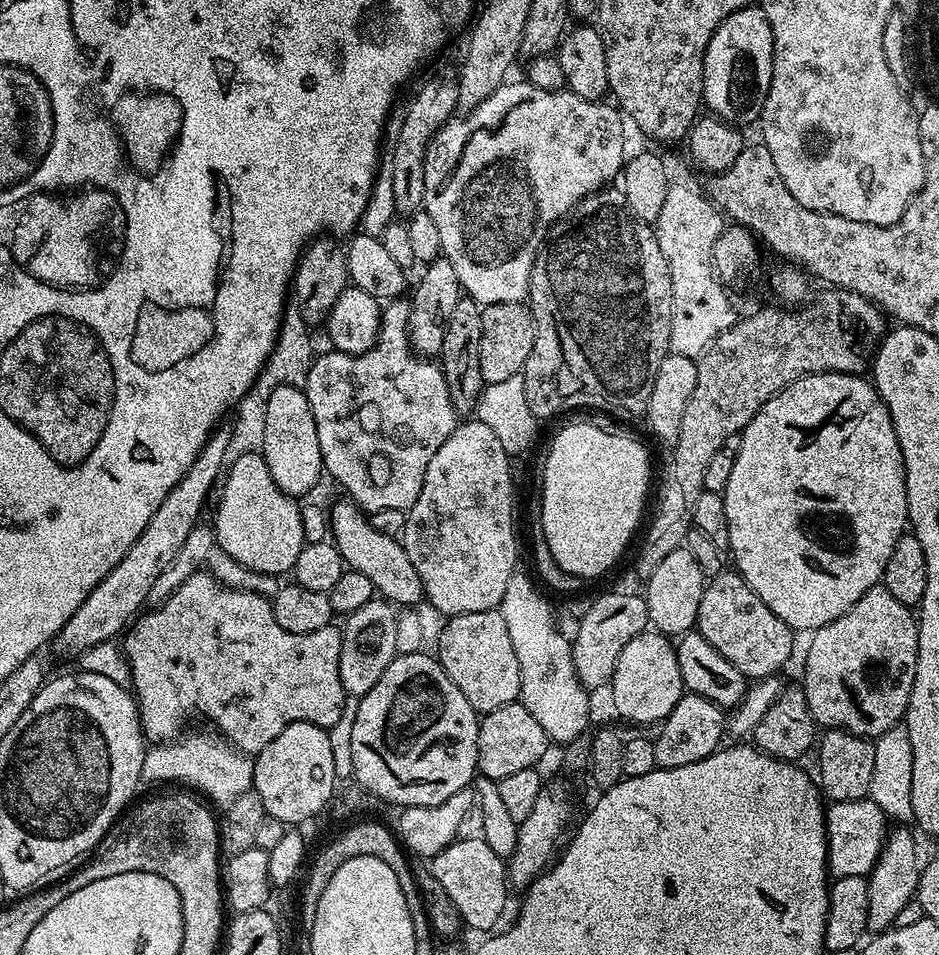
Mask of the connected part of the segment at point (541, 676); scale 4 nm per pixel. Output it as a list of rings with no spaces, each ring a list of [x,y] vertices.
[[[520,570],[512,575],[510,582],[506,582],[506,594],[498,609],[502,618],[506,618],[510,642],[514,642],[514,654],[518,654],[519,703],[534,714],[538,726],[546,730],[553,745],[568,744],[578,739],[584,731],[589,731],[588,719],[592,716],[592,704],[588,701],[590,692],[574,670],[569,637],[560,633],[547,598],[532,585],[533,577],[529,576],[523,576]]]

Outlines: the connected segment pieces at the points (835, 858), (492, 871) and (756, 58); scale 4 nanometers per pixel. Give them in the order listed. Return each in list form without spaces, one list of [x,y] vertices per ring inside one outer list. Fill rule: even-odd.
[[[869,798],[854,802],[831,801],[824,813],[828,824],[828,870],[836,878],[867,878],[878,862],[890,831],[889,817]]]
[[[464,839],[453,840],[450,846],[446,846],[446,850],[431,857],[432,876],[440,883],[441,890],[448,895],[449,902],[456,907],[455,915],[467,927],[469,924],[470,927],[487,933],[497,927],[495,924],[499,922],[500,915],[508,904],[510,885],[506,860],[490,850],[490,846],[483,839]]]
[[[741,6],[714,30],[704,55],[703,107],[717,120],[736,126],[759,121],[772,77],[772,31],[759,7]]]

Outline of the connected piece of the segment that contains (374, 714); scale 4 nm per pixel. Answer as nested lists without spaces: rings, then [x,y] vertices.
[[[421,650],[419,652],[397,654],[390,662],[390,666],[386,666],[382,678],[378,678],[378,682],[374,682],[370,691],[359,697],[356,713],[354,714],[354,730],[350,741],[354,749],[354,770],[352,774],[355,783],[368,792],[372,792],[377,798],[384,800],[385,804],[396,803],[404,809],[414,806],[438,806],[442,802],[446,802],[446,798],[458,794],[458,790],[469,787],[478,772],[476,767],[478,730],[480,729],[478,714],[470,706],[470,702],[466,702],[466,694],[462,694],[462,690],[458,690],[458,686],[454,686],[454,682],[450,682],[450,678],[444,667],[440,665],[439,659],[432,654],[427,656],[426,652]]]

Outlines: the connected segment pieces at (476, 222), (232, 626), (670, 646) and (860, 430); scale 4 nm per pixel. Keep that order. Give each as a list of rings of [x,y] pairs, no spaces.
[[[527,82],[512,83],[504,83],[501,88],[494,90],[494,94],[490,94],[490,98],[486,98],[477,108],[473,108],[467,113],[468,124],[473,128],[473,132],[464,140],[464,149],[460,152],[460,161],[456,164],[456,170],[448,182],[438,192],[433,191],[426,200],[426,210],[430,214],[430,218],[434,218],[434,222],[438,226],[438,235],[442,237],[440,251],[443,259],[448,260],[450,266],[454,266],[454,274],[458,274],[461,289],[481,306],[501,304],[502,302],[521,303],[528,294],[530,270],[534,266],[540,249],[545,247],[546,237],[551,233],[553,224],[560,223],[591,192],[598,192],[601,188],[611,185],[615,181],[612,179],[615,176],[617,179],[621,175],[626,163],[626,151],[624,152],[626,120],[619,107],[599,100],[578,98],[578,94],[567,90],[551,92],[550,90],[538,90],[538,86]]]
[[[207,570],[186,577],[165,598],[161,608],[147,612],[127,629],[123,640],[124,656],[132,671],[130,688],[140,709],[140,725],[149,741],[175,740],[181,735],[180,723],[184,716],[192,711],[205,712],[209,722],[216,724],[215,731],[233,748],[255,754],[270,746],[270,742],[294,722],[310,722],[327,730],[342,718],[346,693],[338,674],[339,627],[329,626],[313,632],[282,630],[282,626],[274,622],[271,603],[259,592],[230,588]]]
[[[645,630],[630,638],[622,654],[618,654],[616,669],[610,681],[611,688],[612,704],[622,719],[653,726],[663,722],[686,692],[673,641],[655,630]]]
[[[816,372],[813,376],[803,376],[788,384],[776,396],[771,396],[754,414],[754,418],[739,433],[740,449],[734,458],[734,470],[730,473],[730,482],[723,490],[726,506],[726,526],[730,530],[730,542],[727,551],[732,552],[735,571],[740,573],[745,582],[786,622],[789,628],[815,630],[834,622],[866,590],[877,587],[883,581],[886,562],[890,562],[890,553],[894,551],[894,542],[905,535],[908,523],[908,499],[906,498],[906,478],[904,477],[904,459],[898,446],[896,431],[888,413],[888,407],[876,393],[876,385],[871,379],[850,372]]]

